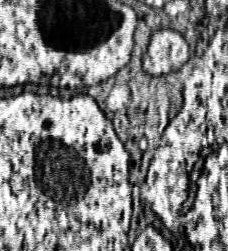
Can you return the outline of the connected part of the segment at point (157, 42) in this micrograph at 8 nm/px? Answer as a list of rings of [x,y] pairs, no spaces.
[[[161,28],[149,40],[143,54],[143,70],[151,76],[163,76],[179,70],[187,60],[189,46],[185,38],[171,28]]]

